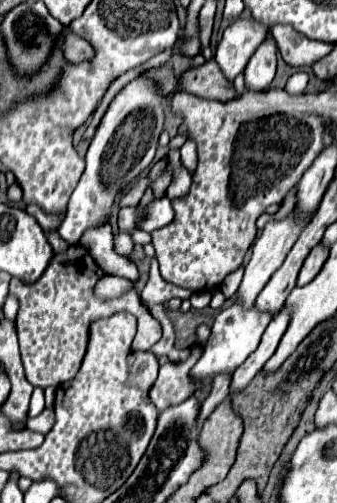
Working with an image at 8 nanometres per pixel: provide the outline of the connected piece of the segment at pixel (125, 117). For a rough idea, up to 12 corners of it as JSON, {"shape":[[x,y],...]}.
{"shape":[[144,76],[110,102],[58,234],[110,216],[154,160],[164,94]]}

